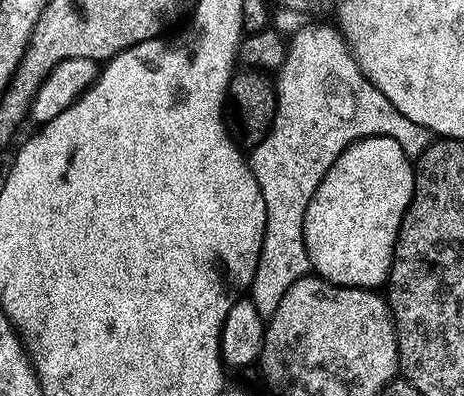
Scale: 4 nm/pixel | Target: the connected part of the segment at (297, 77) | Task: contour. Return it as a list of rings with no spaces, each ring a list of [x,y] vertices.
[[[309,23],[306,27],[299,28],[293,37],[290,36],[285,61],[278,68],[275,77],[277,105],[272,125],[267,134],[252,146],[252,153],[249,153],[247,159],[260,192],[263,193],[265,207],[265,241],[249,287],[254,305],[263,315],[272,314],[287,289],[295,281],[304,278],[310,268],[304,237],[306,209],[317,192],[318,185],[326,180],[329,169],[336,166],[340,155],[349,146],[345,139],[355,143],[371,135],[385,135],[395,140],[410,157],[422,155],[431,142],[429,130],[403,117],[403,113],[399,113],[399,109],[395,109],[395,105],[391,105],[391,101],[383,97],[374,83],[370,83],[368,79],[357,79],[359,75],[353,75],[353,79],[345,83],[345,55],[349,51],[342,34],[325,23]]]

